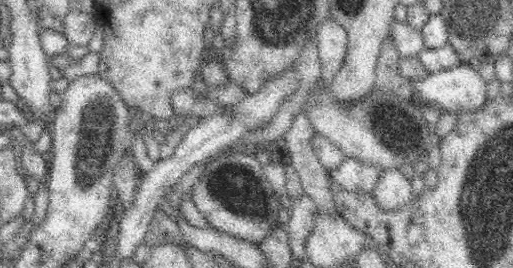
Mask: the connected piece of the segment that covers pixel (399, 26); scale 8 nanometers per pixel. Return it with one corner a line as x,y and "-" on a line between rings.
398,20
390,25
393,32
395,46
404,59
420,59
420,56
429,49
423,38
422,30
414,28
405,20

